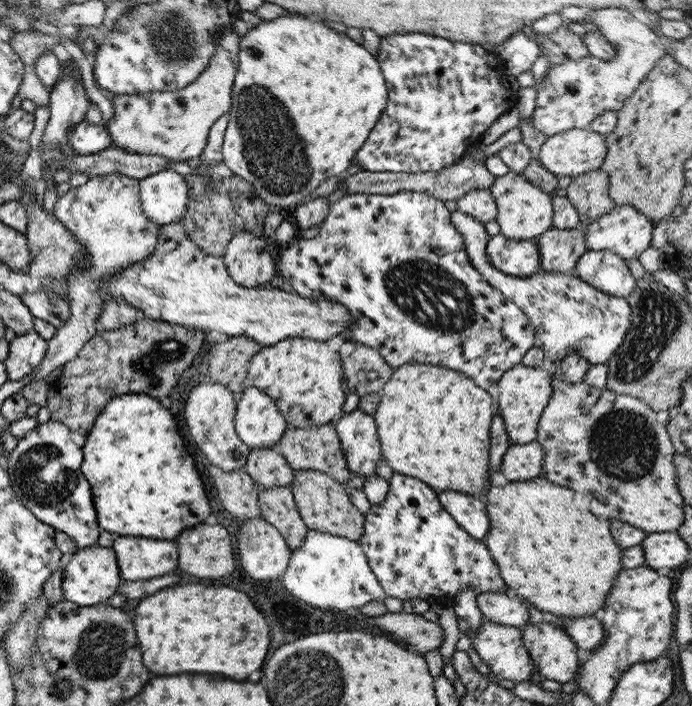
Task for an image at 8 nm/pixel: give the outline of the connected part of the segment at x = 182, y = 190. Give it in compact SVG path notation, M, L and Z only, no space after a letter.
M172 169L138 180L139 204L151 224L163 226L181 222L187 203L187 183Z

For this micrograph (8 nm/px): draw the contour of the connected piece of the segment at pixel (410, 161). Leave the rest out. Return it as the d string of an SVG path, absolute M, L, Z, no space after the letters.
M423 33L390 34L380 37L375 57L388 95L383 112L352 158L352 164L363 171L411 173L448 167L479 140L495 119L516 106L516 87L501 84L500 57L483 49L481 44L455 42Z

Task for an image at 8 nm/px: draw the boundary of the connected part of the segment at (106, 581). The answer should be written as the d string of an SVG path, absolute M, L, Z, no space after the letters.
M97 544L77 549L68 555L67 564L63 567L60 577L63 598L79 606L101 604L115 595L117 587L122 583L122 580L119 580L119 570L113 551L109 547L100 547Z

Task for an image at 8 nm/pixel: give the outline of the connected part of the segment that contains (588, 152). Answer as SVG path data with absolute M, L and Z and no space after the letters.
M571 128L548 136L539 146L536 159L547 172L557 177L575 177L600 168L607 152L605 135L590 128Z

